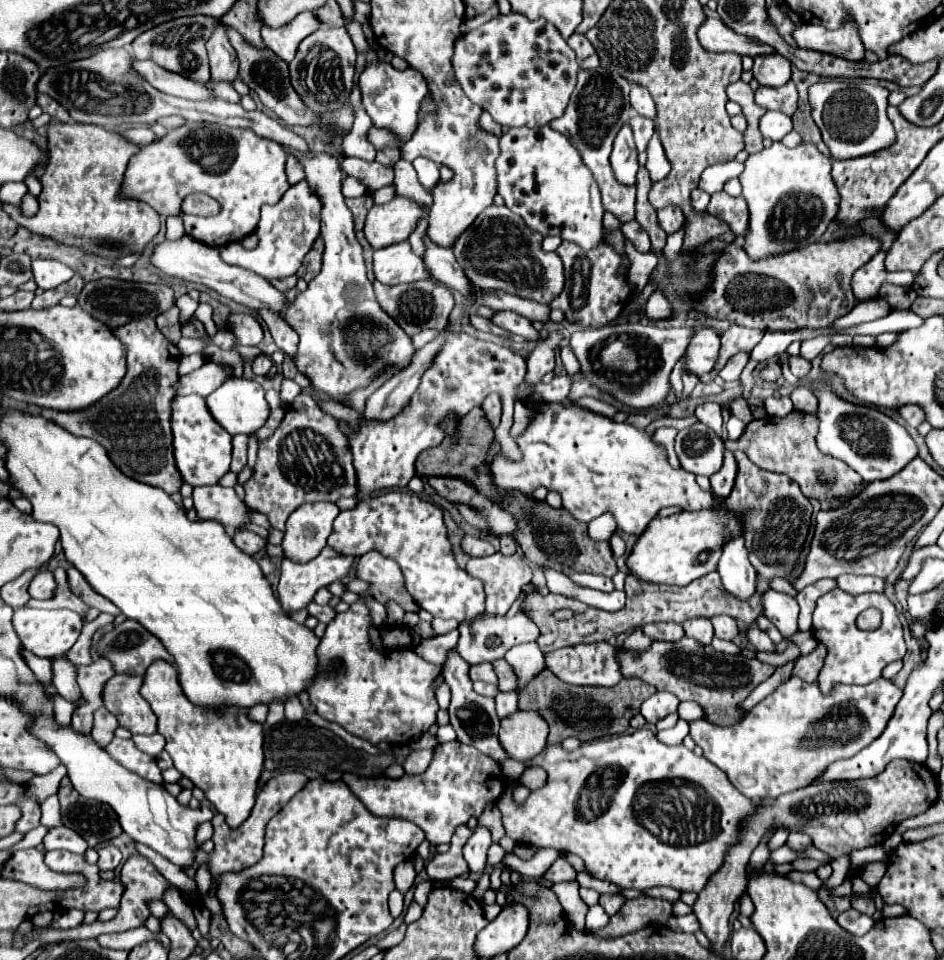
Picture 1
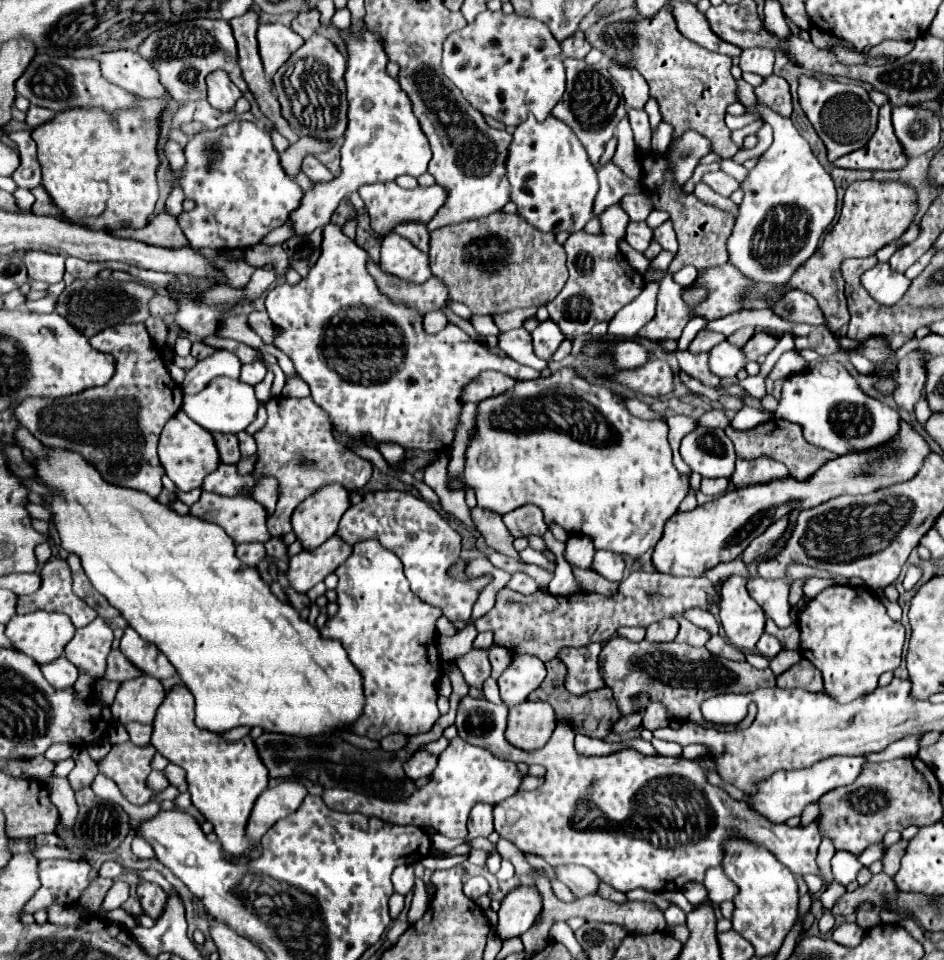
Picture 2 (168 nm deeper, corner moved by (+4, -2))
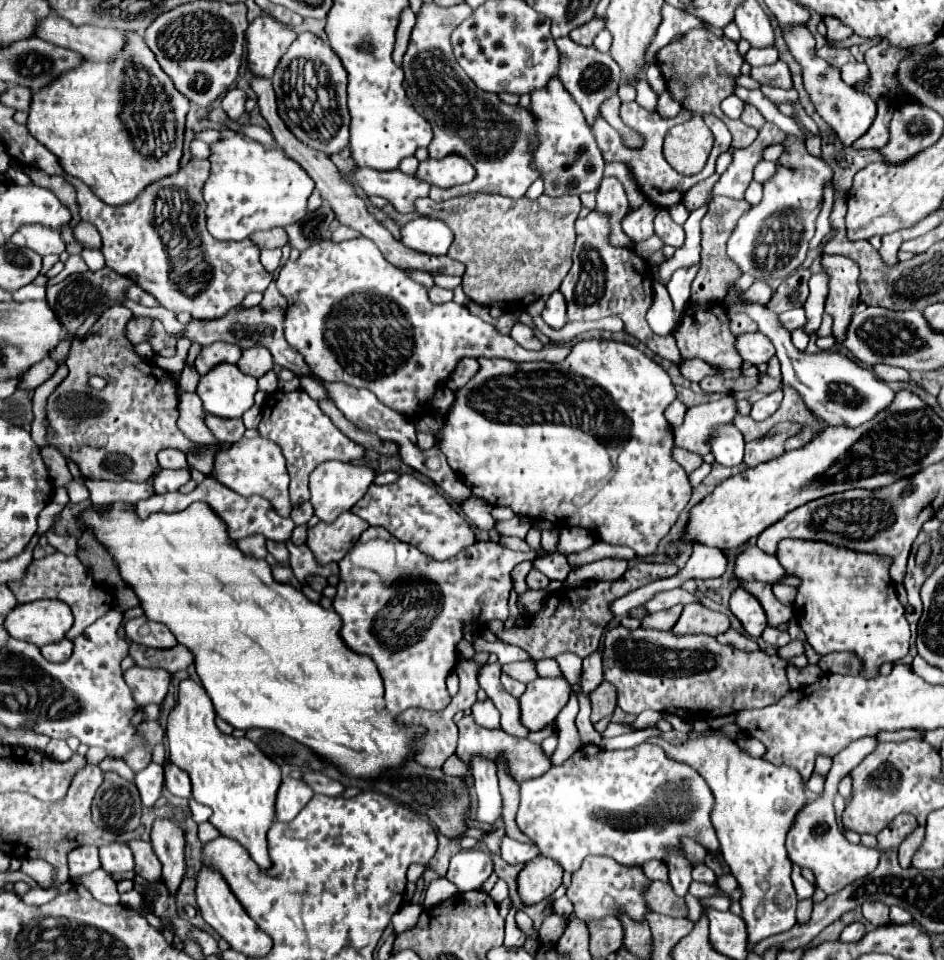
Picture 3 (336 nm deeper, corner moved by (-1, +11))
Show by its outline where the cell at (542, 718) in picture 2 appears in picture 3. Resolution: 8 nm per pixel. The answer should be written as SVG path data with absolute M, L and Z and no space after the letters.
M563 677L553 679L535 679L527 685L527 691L521 695L521 723L529 731L539 731L547 723L555 721L559 711L567 705L571 695L571 685Z

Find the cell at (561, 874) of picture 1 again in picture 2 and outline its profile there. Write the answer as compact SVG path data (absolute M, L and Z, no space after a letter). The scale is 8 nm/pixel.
M568 866L568 868L554 868L558 880L562 880L576 898L582 898L586 894L594 894L598 888L598 878L592 870L584 868L584 866Z

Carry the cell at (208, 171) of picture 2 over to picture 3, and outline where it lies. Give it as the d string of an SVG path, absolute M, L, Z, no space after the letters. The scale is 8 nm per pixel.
M239 135L211 145L211 175L205 183L203 197L207 201L207 229L215 239L243 241L255 231L271 227L287 227L297 223L307 213L307 199L315 189L313 179L301 169L299 163L289 159L283 151L267 151L261 143L245 141Z

